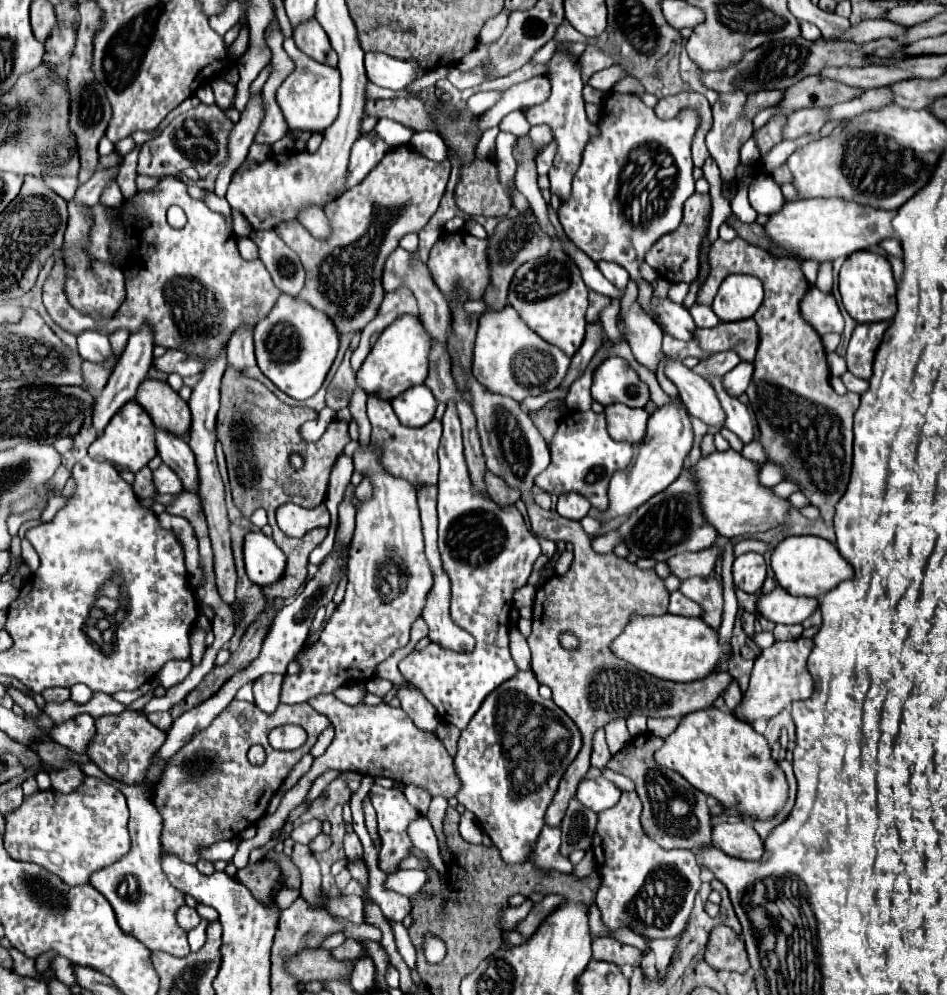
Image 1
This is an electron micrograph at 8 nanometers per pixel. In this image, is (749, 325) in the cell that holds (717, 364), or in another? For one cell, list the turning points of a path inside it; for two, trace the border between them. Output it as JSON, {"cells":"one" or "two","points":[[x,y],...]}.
{"cells":"two","points":[[712,355],[720,352],[732,351],[740,357],[741,361]]}

